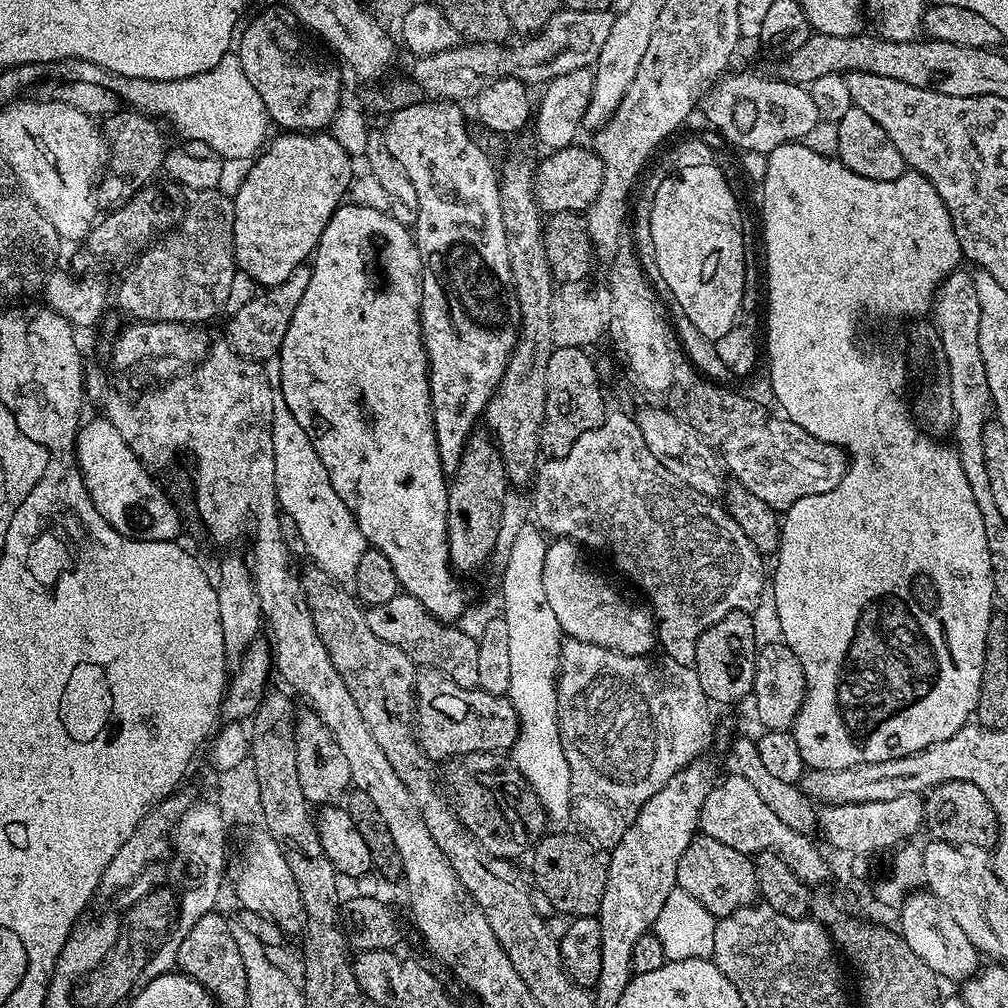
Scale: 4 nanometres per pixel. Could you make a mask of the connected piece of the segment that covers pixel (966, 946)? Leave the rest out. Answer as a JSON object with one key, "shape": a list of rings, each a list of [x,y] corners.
{"shape":[[[919,890],[909,893],[900,905],[898,915],[898,931],[906,946],[910,946],[910,950],[914,950],[914,954],[918,954],[918,958],[922,958],[922,962],[926,962],[926,966],[930,966],[930,970],[934,970],[937,977],[945,981],[948,979],[963,982],[979,973],[982,967],[981,953],[977,952],[970,938],[966,938],[962,926],[954,922],[954,914],[950,914],[947,906],[932,892]]]}

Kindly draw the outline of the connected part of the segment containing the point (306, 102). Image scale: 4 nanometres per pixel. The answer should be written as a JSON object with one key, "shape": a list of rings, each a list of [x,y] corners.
{"shape":[[[283,6],[258,13],[239,33],[238,55],[271,123],[280,130],[315,132],[327,129],[341,108],[340,72],[304,45],[297,24],[296,15]]]}

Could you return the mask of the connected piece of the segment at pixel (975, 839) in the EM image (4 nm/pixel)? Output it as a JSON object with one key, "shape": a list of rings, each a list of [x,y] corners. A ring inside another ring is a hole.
{"shape":[[[951,780],[931,789],[924,800],[924,819],[926,828],[937,840],[958,846],[978,846],[985,850],[996,847],[996,835],[1000,832],[1001,821],[994,806],[986,802],[986,794],[974,786],[974,782]]]}

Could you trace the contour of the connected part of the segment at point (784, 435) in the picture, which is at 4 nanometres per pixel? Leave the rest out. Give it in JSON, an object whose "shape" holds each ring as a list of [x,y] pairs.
{"shape":[[[765,418],[758,426],[746,426],[746,430],[730,434],[722,445],[722,464],[731,479],[750,494],[774,509],[786,510],[798,498],[834,490],[846,474],[849,459],[837,444],[814,438],[790,419],[779,419]]]}

